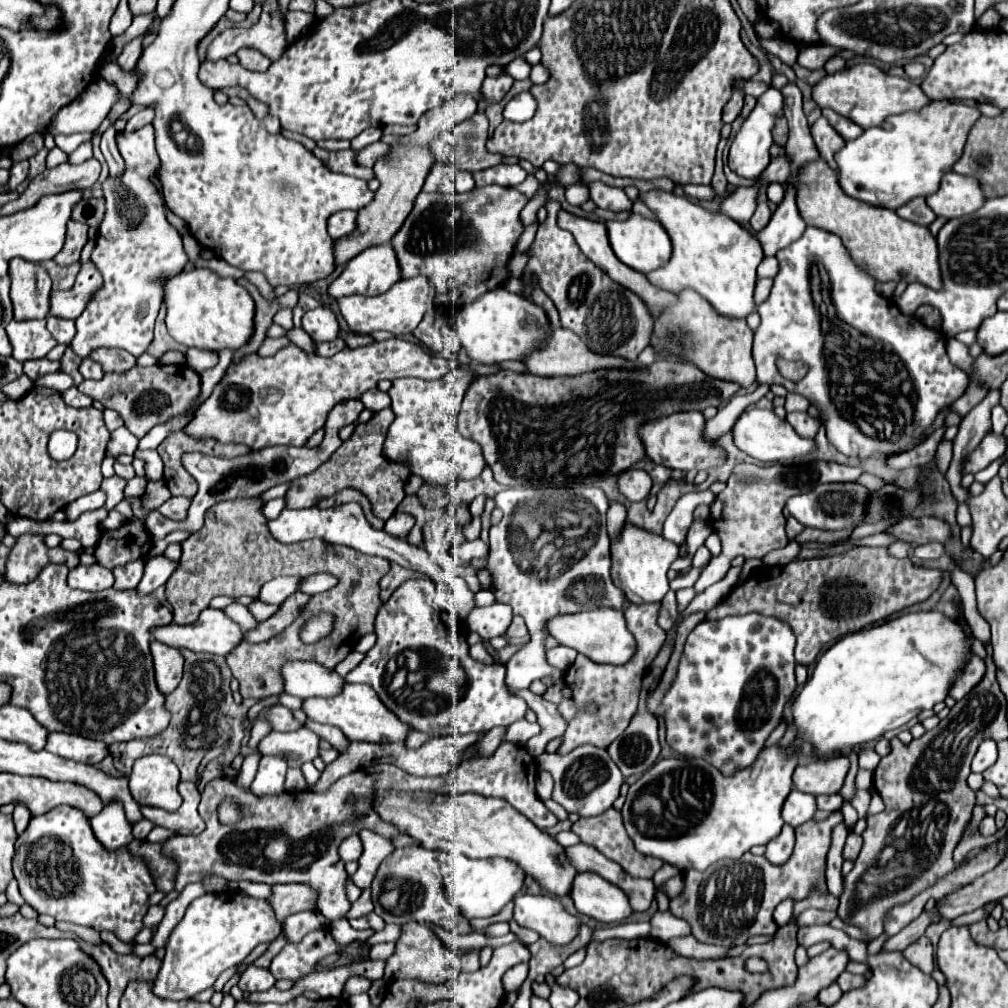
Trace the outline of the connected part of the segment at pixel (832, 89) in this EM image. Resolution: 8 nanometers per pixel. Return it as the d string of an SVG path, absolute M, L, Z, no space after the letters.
M857 63L853 67L845 67L845 69L837 71L833 75L825 75L813 87L811 95L813 95L813 101L821 109L829 107L829 109L837 111L839 115L851 119L853 123L857 123L863 129L881 127L885 117L913 111L913 109L921 109L929 103L929 97L921 91L919 85L911 83L909 79L887 75L879 67L875 67L873 63Z

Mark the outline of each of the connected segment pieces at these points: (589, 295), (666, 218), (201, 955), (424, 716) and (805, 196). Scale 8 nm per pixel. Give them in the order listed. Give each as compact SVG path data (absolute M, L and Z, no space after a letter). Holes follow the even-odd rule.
M547 201L545 209L547 219L537 229L525 271L537 277L541 289L555 303L563 327L577 333L591 351L635 361L651 339L653 317L649 307L639 295L611 281L605 271L595 267L595 263L581 253L573 235L557 225L557 211L561 209L559 201Z
M651 189L647 193L639 193L639 201L655 213L657 221L669 233L673 245L669 263L665 263L665 267L659 267L657 271L649 271L647 279L671 293L689 287L705 297L717 309L717 313L733 319L745 319L755 309L755 271L763 261L759 241L733 219L715 211L707 211L701 205L687 201L685 197L667 191Z
M231 891L207 893L189 905L183 921L171 933L163 965L151 991L161 999L191 999L213 987L225 969L237 967L259 943L273 941L279 931L281 925L273 919L273 909L265 899L253 899Z
M423 577L423 579L413 579L403 583L391 599L379 609L377 619L375 619L375 633L377 633L377 643L373 649L365 655L365 659L351 671L347 673L345 681L347 683L367 683L375 689L377 697L405 723L409 723L417 731L429 731L433 735L465 735L473 731L489 731L497 725L511 725L519 719L523 719L527 703L521 697L515 697L507 691L505 687L505 667L503 665L483 665L477 663L469 657L469 649L465 647L467 641L459 639L457 633L451 631L451 627L441 621L441 611L435 603L435 585ZM419 611L437 611L437 621L421 621L417 619L405 619L407 613L419 613ZM407 663L417 663L417 669L411 671ZM439 677L443 681L447 691L431 691L429 681Z
M821 157L797 175L797 209L807 225L839 235L849 257L877 281L919 281L927 287L941 289L937 241L929 229L901 219L891 209L875 207L845 195L839 187L839 173L831 171Z

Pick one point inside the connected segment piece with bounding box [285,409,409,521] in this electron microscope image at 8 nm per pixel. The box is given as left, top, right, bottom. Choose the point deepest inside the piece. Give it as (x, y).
(358, 462)

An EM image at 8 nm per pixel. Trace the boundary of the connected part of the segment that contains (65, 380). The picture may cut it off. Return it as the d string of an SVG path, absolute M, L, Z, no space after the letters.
M53 373L53 375L45 375L45 377L37 379L35 385L45 385L45 387L51 387L51 389L57 389L59 393L63 393L63 391L71 389L75 385L75 381L67 373Z

